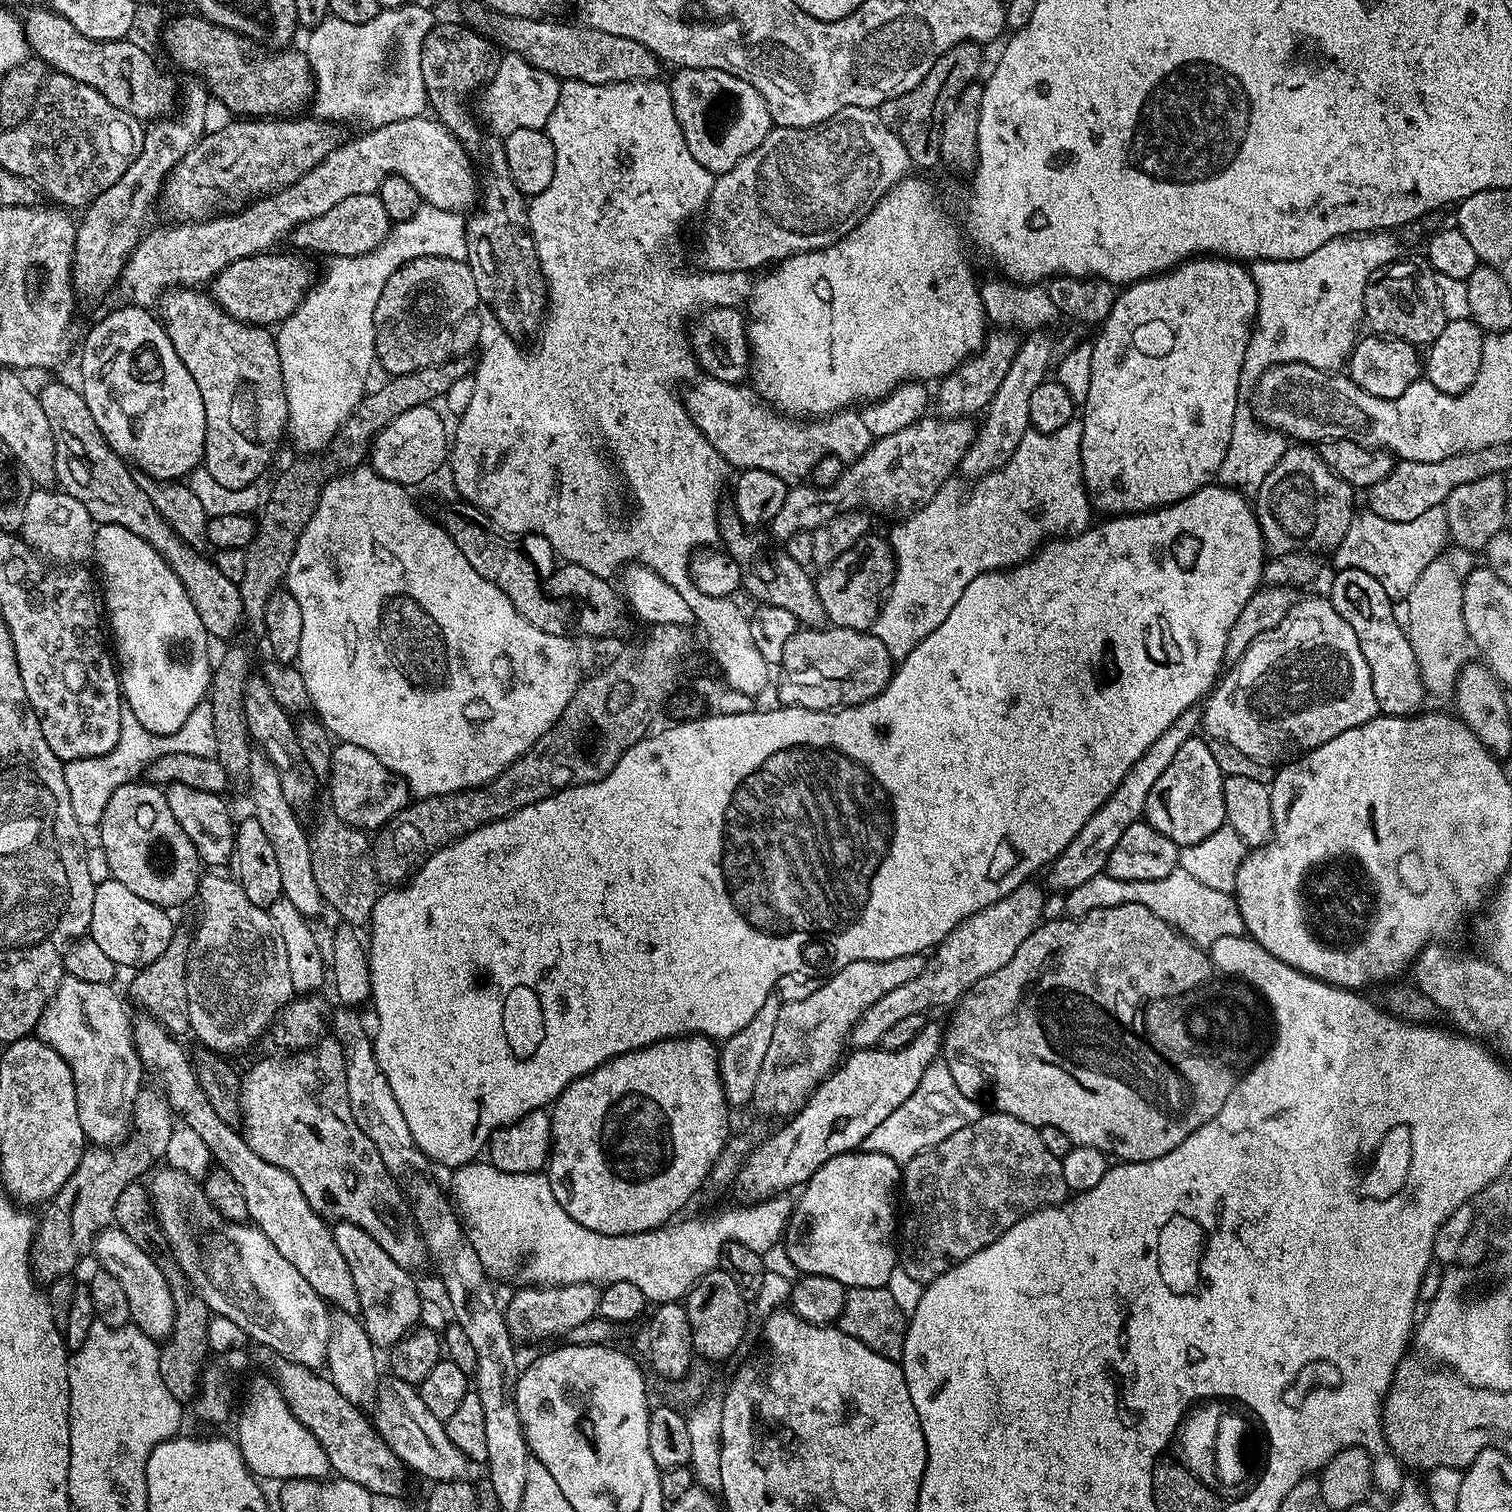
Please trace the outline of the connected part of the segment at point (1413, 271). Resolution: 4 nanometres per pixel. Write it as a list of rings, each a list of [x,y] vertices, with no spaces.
[[[1400,263],[1379,268],[1366,282],[1363,319],[1379,337],[1405,340],[1415,346],[1433,344],[1449,321],[1442,310],[1439,279],[1427,267]]]

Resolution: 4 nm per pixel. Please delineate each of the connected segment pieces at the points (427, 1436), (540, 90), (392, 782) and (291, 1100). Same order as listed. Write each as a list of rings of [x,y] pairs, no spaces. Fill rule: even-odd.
[[[389,1375],[387,1379],[381,1379],[376,1385],[374,1409],[376,1408],[377,1416],[376,1418],[374,1416],[374,1424],[380,1437],[390,1446],[390,1450],[407,1469],[412,1471],[413,1468],[418,1475],[425,1476],[428,1482],[465,1479],[469,1475],[467,1472],[470,1468],[470,1461],[466,1458],[466,1454],[462,1454],[462,1450],[458,1450],[458,1446],[454,1446],[454,1442],[450,1442],[444,1429],[444,1421],[434,1418],[434,1415],[430,1414],[429,1407],[420,1397],[419,1387],[402,1382],[393,1375]]]
[[[516,52],[501,55],[500,69],[479,93],[479,119],[489,133],[500,138],[514,134],[514,130],[547,129],[550,114],[554,114],[554,106],[560,97],[560,86],[557,77],[534,67],[524,56]]]
[[[343,742],[337,743],[332,749],[332,761],[326,777],[328,796],[332,799],[331,815],[337,816],[357,830],[379,830],[390,823],[409,803],[410,789],[407,782],[398,773],[390,771],[370,750],[362,750],[362,746],[354,746]]]
[[[328,1034],[315,1046],[297,1051],[293,1056],[296,1056],[293,1060],[260,1060],[240,1076],[242,1135],[250,1150],[254,1150],[258,1158],[286,1170],[286,1174],[302,1186],[306,1202],[310,1202],[312,1209],[325,1220],[353,1224],[366,1230],[398,1266],[415,1273],[416,1268],[426,1264],[424,1239],[412,1219],[401,1185],[386,1170],[374,1142],[362,1134],[358,1122],[354,1122],[354,1114],[350,1114],[343,1046],[335,1036]]]

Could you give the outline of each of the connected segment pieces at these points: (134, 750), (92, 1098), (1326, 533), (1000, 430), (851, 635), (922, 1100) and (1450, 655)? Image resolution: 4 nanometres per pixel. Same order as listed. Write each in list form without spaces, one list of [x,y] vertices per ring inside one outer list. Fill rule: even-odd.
[[[206,700],[190,712],[186,721],[170,735],[153,734],[138,721],[134,712],[123,707],[122,723],[119,727],[118,743],[112,751],[94,758],[82,758],[67,761],[64,764],[63,777],[70,795],[70,806],[81,827],[97,827],[105,813],[110,797],[118,788],[137,779],[148,764],[170,753],[186,753],[203,757],[215,756],[217,738],[215,737],[213,708]]]
[[[65,975],[35,1031],[70,1066],[78,1098],[78,1122],[82,1122],[85,1141],[96,1146],[115,1146],[129,1135],[134,1098],[142,1087],[140,1079],[146,1076],[132,1041],[133,1017],[128,1016],[114,989],[112,984],[82,982],[82,978]]]
[[[1304,442],[1288,447],[1278,466],[1266,474],[1266,482],[1262,482],[1254,497],[1254,511],[1265,549],[1276,554],[1293,551],[1294,546],[1306,546],[1312,554],[1335,550],[1354,515],[1352,496],[1353,488],[1322,462],[1315,447]]]
[[[1028,334],[1020,340],[1020,349],[1014,362],[1010,362],[1010,370],[1006,370],[1006,378],[1002,378],[1002,386],[998,386],[994,398],[988,403],[982,416],[984,421],[979,421],[975,440],[968,447],[968,453],[960,459],[959,475],[985,476],[995,468],[1001,468],[1014,450],[1018,450],[1018,442],[1022,442],[1024,433],[1030,428],[1030,398],[1049,375],[1053,360],[1052,340],[1048,334]]]
[[[804,626],[793,634],[790,642],[786,642],[786,650],[782,654],[778,668],[779,671],[784,671],[780,676],[780,685],[776,688],[781,705],[830,712],[837,708],[861,704],[877,696],[890,682],[894,661],[890,650],[886,650],[886,646],[882,646],[880,639],[873,636],[871,631],[859,632],[853,628],[835,626]]]
[[[937,1062],[922,1074],[918,1090],[914,1090],[914,1094],[910,1094],[910,1098],[906,1098],[906,1102],[886,1118],[886,1122],[866,1134],[862,1148],[866,1152],[886,1154],[886,1158],[894,1158],[896,1164],[903,1166],[910,1162],[910,1158],[938,1146],[938,1142],[954,1134],[954,1130],[962,1130],[962,1126],[974,1122],[981,1114],[981,1105],[966,1098],[966,1094],[954,1086],[948,1067]]]
[[[1447,558],[1430,562],[1418,582],[1406,597],[1408,620],[1406,631],[1414,658],[1418,658],[1418,670],[1425,693],[1432,696],[1451,697],[1456,691],[1460,672],[1474,656],[1474,645],[1466,630],[1466,618],[1462,618],[1462,577],[1454,572]]]

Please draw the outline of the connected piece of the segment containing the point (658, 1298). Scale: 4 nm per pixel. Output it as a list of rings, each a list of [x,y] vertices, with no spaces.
[[[490,1162],[480,1163],[463,1164],[455,1169],[451,1173],[450,1192],[466,1225],[468,1239],[472,1241],[474,1250],[478,1250],[478,1258],[482,1258],[484,1267],[493,1277],[512,1276],[524,1264],[524,1276],[528,1279],[525,1281],[532,1286],[603,1286],[614,1282],[631,1282],[632,1285],[638,1286],[638,1290],[642,1290],[642,1294],[646,1294],[646,1298],[653,1305],[683,1301],[706,1273],[717,1271],[721,1267],[724,1248],[730,1242],[737,1240],[742,1242],[742,1246],[750,1246],[750,1250],[761,1254],[781,1243],[794,1207],[791,1195],[773,1194],[749,1203],[752,1204],[749,1208],[728,1208],[709,1220],[684,1220],[681,1224],[669,1222],[663,1228],[629,1236],[598,1234],[594,1230],[586,1230],[586,1226],[578,1226],[578,1222],[574,1222],[574,1218],[570,1218],[570,1214],[562,1210],[562,1202],[554,1198],[554,1190],[550,1190],[550,1182],[543,1171],[510,1174],[506,1170],[498,1170]]]

